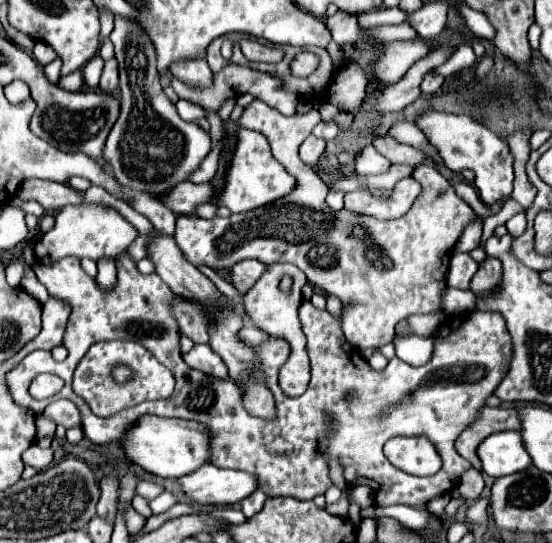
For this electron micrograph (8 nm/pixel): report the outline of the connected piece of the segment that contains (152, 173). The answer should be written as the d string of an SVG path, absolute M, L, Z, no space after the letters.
M115 16L115 28L109 38L115 44L115 58L119 62L119 94L123 98L123 110L109 132L103 160L109 164L119 184L161 198L201 166L211 150L211 138L197 124L181 120L175 104L163 94L157 72L157 54L139 22Z

